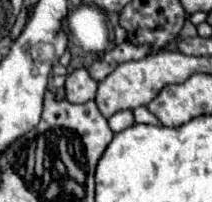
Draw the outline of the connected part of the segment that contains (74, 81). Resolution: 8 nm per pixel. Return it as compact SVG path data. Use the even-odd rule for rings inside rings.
M81 67L67 75L65 99L69 103L87 103L95 97L95 91L97 91L97 83L89 77L87 69Z

